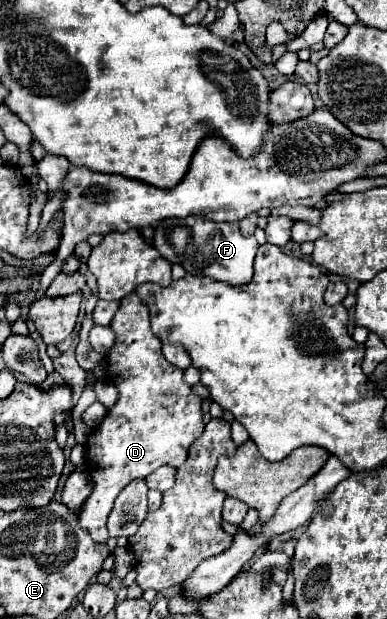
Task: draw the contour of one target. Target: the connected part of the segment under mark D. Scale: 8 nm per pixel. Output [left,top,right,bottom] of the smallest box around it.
[77,293,205,543]

